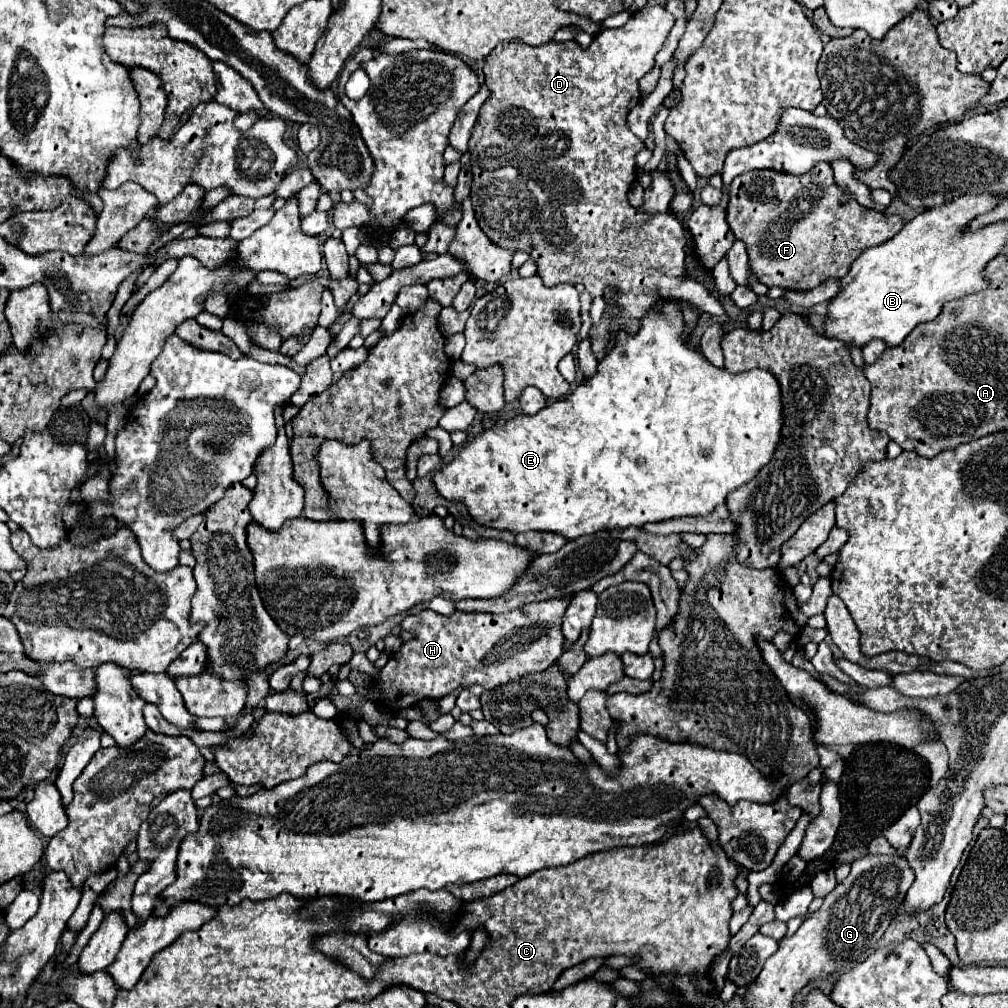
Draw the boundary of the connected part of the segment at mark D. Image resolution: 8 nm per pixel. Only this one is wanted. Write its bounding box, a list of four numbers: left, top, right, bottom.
[470,5,724,331]

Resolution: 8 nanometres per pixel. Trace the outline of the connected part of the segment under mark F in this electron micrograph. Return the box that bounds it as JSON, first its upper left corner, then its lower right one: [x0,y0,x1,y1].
[726,163,904,291]

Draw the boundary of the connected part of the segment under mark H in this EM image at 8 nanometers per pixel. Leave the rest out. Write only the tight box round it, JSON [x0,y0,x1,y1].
[372,595,574,711]

